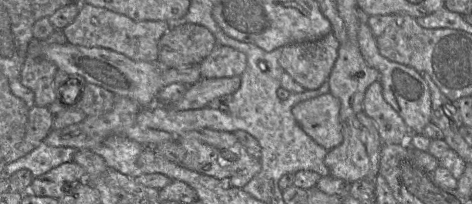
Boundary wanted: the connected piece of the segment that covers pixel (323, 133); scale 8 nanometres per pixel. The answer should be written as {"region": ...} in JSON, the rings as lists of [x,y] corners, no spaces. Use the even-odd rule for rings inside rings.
{"region":[[[325,93],[297,103],[292,114],[303,131],[329,151],[343,140],[340,110],[340,100]]]}

